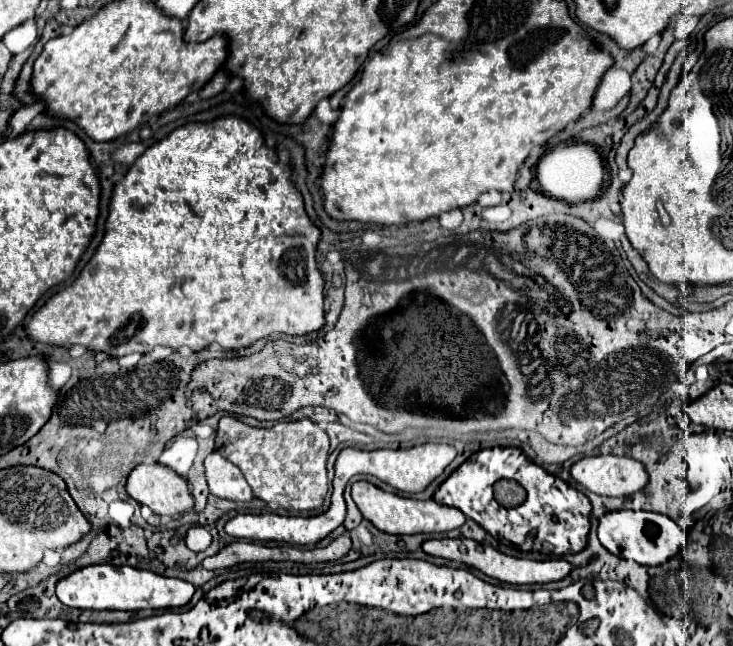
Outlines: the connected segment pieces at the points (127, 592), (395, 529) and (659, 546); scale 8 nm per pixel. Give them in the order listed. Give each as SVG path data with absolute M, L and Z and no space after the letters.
M108 563L82 567L68 577L56 583L56 595L66 607L74 609L120 609L120 611L138 611L138 609L172 609L184 607L196 587L182 579L162 577L152 571L142 571L134 567L116 567Z
M356 481L352 485L352 499L364 519L368 519L376 529L394 535L414 535L414 533L444 533L464 525L466 515L460 509L438 505L434 499L416 501L408 497L398 497L394 493L386 493L368 481Z
M626 509L610 511L600 519L598 539L610 553L636 561L640 565L660 565L674 557L686 543L684 531L670 517L652 511L626 511Z

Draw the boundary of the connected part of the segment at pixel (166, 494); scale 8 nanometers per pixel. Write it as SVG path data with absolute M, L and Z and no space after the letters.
M160 463L136 465L128 475L126 491L140 505L148 505L156 515L176 517L194 507L188 481Z

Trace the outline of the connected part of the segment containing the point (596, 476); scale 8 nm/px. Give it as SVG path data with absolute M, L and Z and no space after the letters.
M618 455L582 457L570 467L570 473L592 493L606 497L634 495L648 483L648 473L642 463Z

